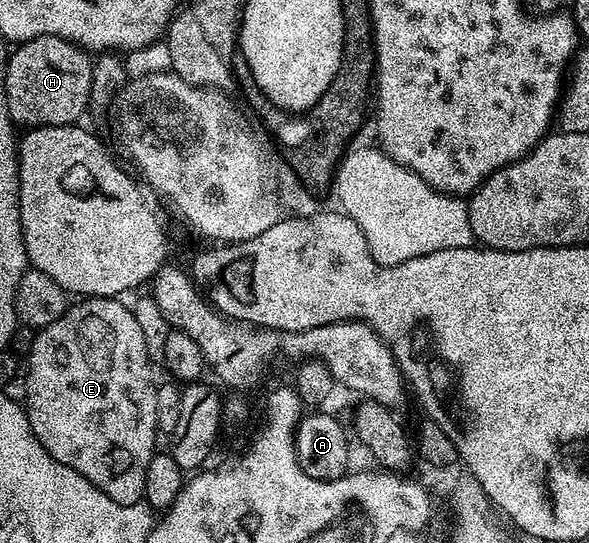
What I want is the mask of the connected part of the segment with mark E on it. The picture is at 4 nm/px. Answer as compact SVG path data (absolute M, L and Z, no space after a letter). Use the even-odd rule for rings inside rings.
M92 296L80 299L79 304L72 303L57 322L47 328L38 329L35 341L30 352L25 357L25 375L28 382L28 394L25 401L25 411L29 418L29 426L33 426L33 434L41 442L47 453L65 466L72 467L77 474L83 475L97 486L113 502L118 504L131 504L143 500L143 487L145 486L145 470L149 466L152 456L156 455L155 431L159 428L159 396L155 393L155 380L151 377L153 361L145 346L145 334L141 334L141 326L137 326L137 318L130 307L123 305L124 301L110 296Z

